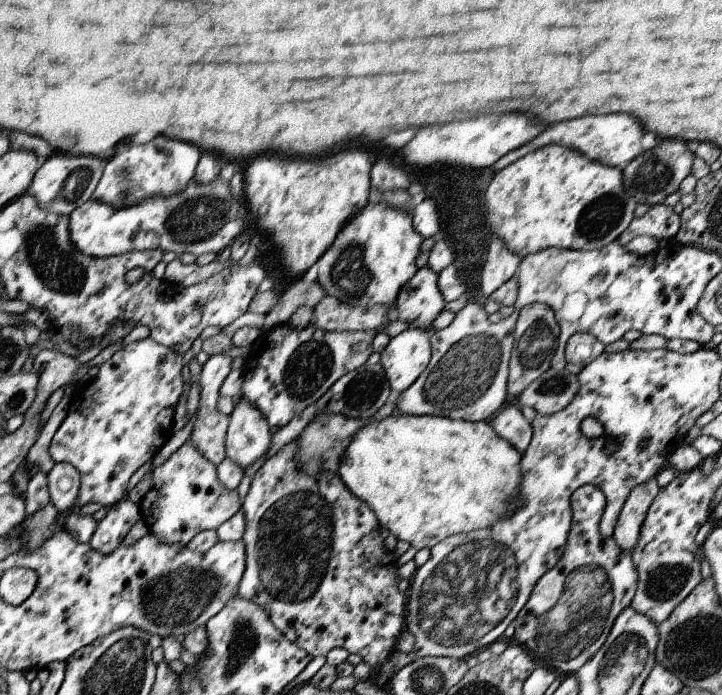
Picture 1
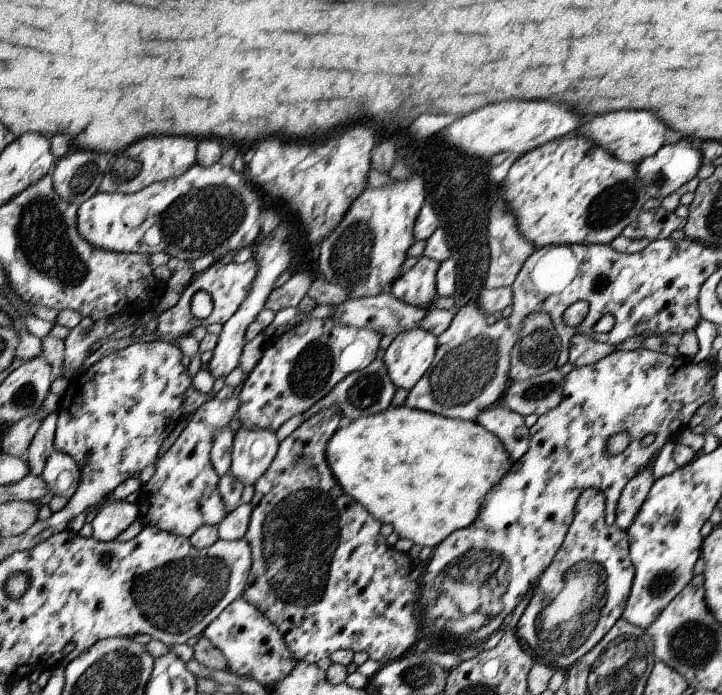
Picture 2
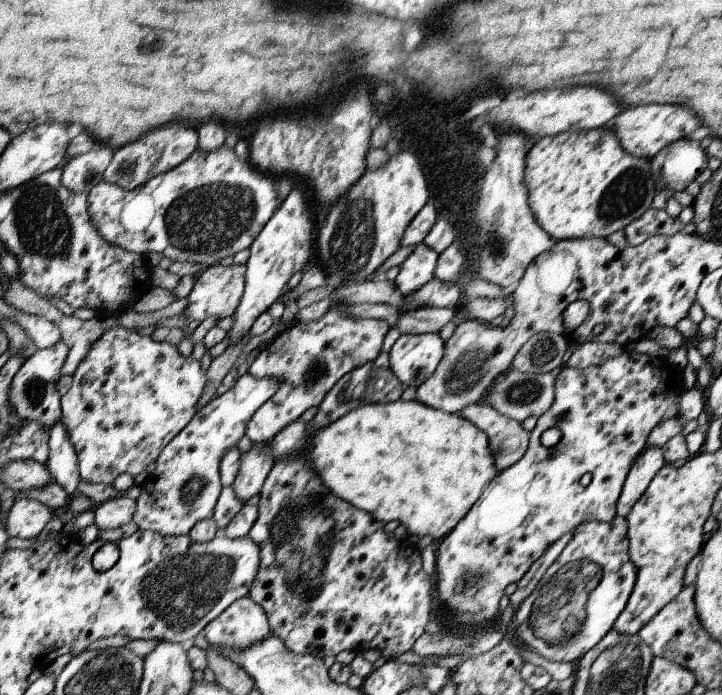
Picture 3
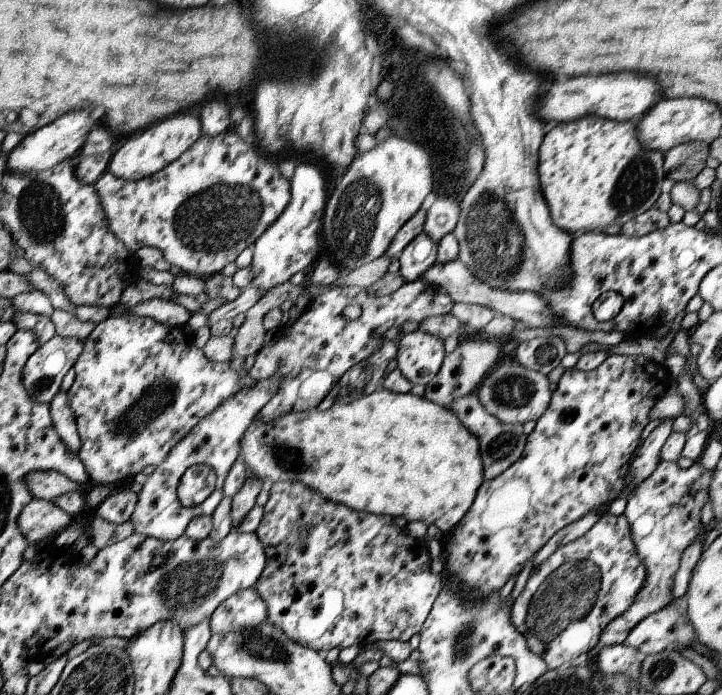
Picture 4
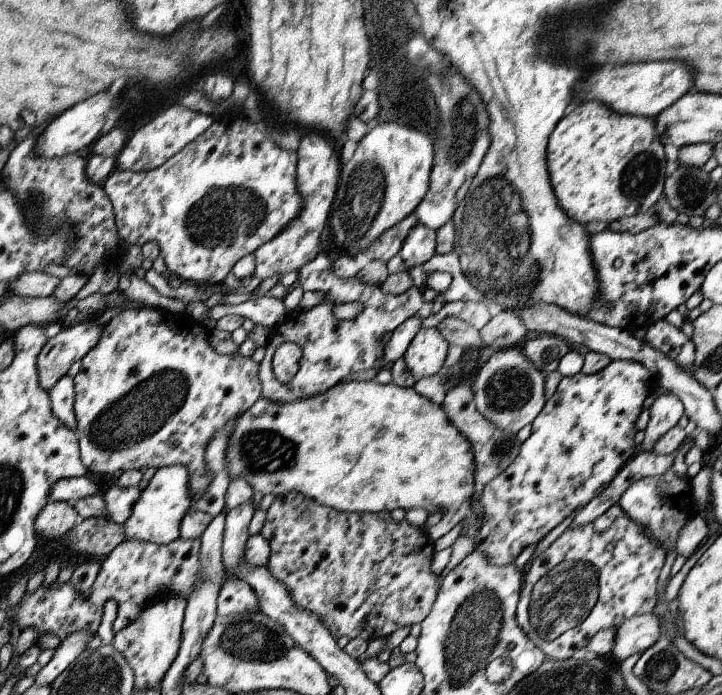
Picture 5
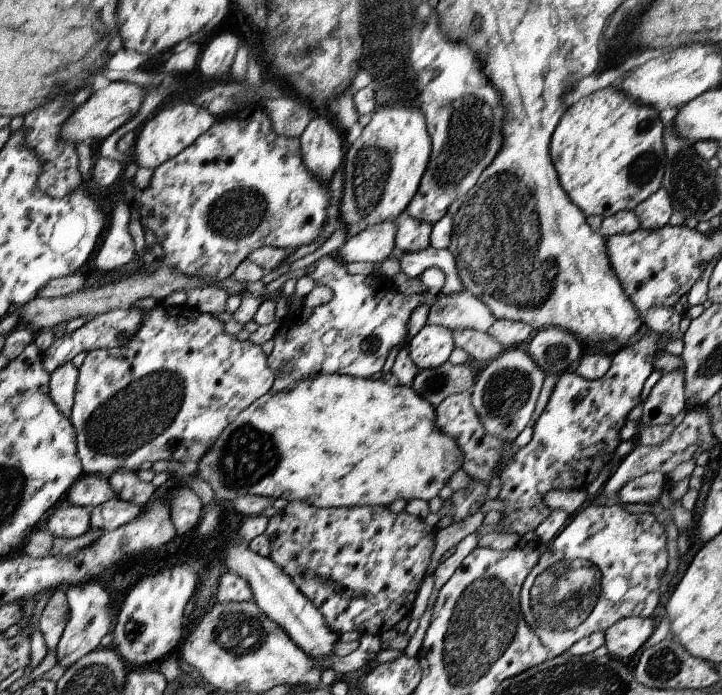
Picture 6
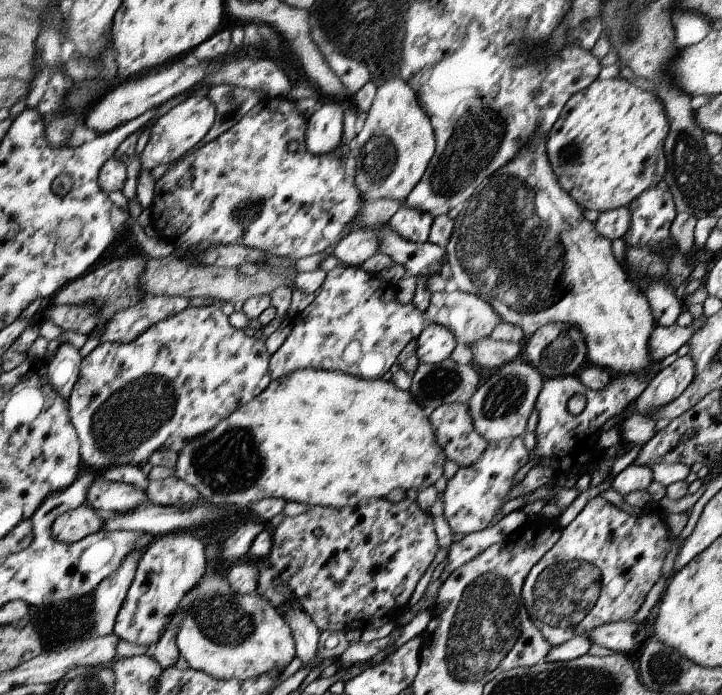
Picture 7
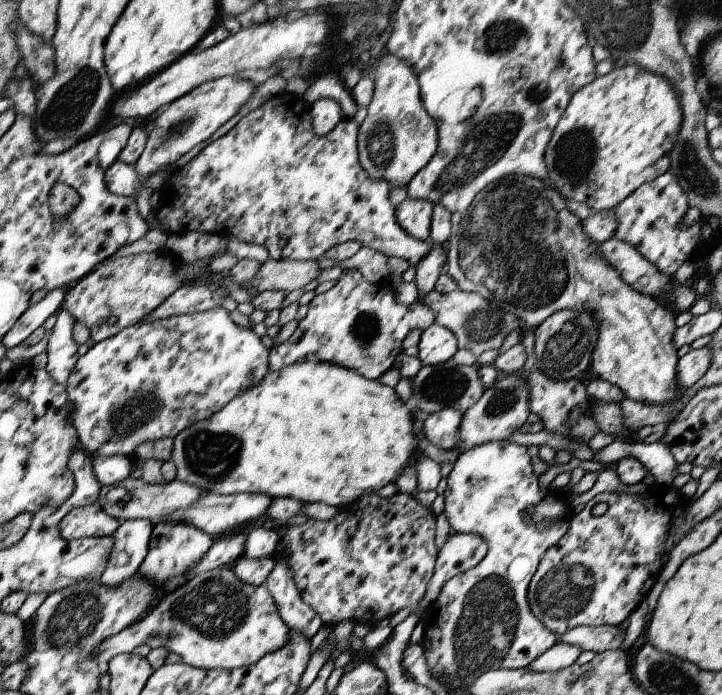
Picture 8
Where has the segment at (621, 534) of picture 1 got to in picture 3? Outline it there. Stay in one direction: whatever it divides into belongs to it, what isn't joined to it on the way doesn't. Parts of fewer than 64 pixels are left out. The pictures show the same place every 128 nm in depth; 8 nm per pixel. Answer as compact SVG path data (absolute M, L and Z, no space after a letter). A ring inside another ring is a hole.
M649 446L634 460L617 502L617 515L626 518L634 504L642 498L654 476L667 462L660 447Z

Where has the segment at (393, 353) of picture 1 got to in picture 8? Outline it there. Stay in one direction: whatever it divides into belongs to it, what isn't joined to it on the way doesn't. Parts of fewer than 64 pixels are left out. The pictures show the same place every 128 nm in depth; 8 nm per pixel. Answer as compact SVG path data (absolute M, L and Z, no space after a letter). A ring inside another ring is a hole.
M434 321L420 335L417 357L422 365L437 365L453 358L457 349L454 333Z

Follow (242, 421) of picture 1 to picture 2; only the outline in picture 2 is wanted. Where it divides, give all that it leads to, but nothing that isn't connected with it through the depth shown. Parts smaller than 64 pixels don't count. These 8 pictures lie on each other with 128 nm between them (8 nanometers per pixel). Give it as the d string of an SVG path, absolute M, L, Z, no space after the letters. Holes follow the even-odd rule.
M262 426L244 428L234 433L230 468L234 478L243 485L252 486L272 464L279 448L276 433Z

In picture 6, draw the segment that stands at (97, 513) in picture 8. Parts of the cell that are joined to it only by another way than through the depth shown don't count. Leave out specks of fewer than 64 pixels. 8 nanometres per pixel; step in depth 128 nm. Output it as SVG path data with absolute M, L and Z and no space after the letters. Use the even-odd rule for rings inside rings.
M62 500L45 520L45 529L56 538L78 538L90 529L90 507Z

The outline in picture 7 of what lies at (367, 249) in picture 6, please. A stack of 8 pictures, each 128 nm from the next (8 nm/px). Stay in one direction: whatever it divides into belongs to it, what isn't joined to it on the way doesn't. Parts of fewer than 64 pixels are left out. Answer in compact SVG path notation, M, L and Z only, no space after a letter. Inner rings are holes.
M365 228L356 229L336 245L333 255L340 264L359 267L377 253L379 244L375 233Z

